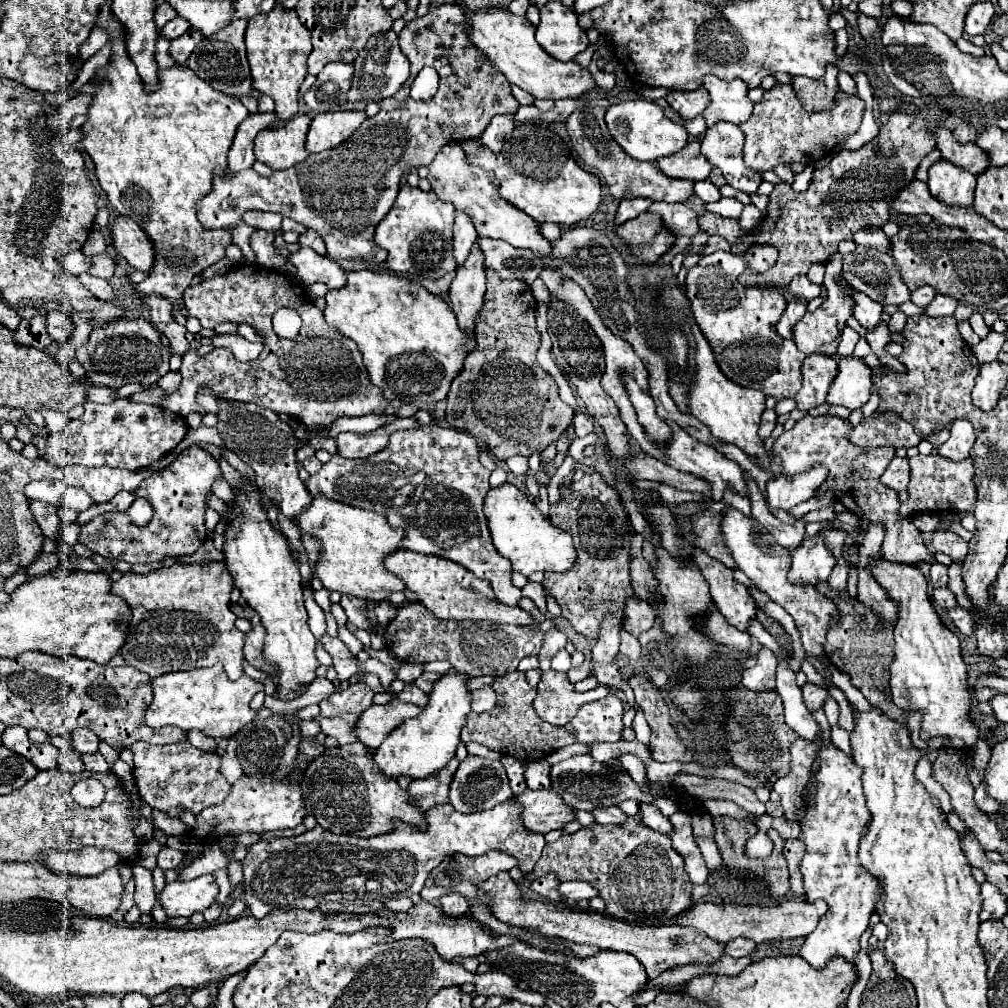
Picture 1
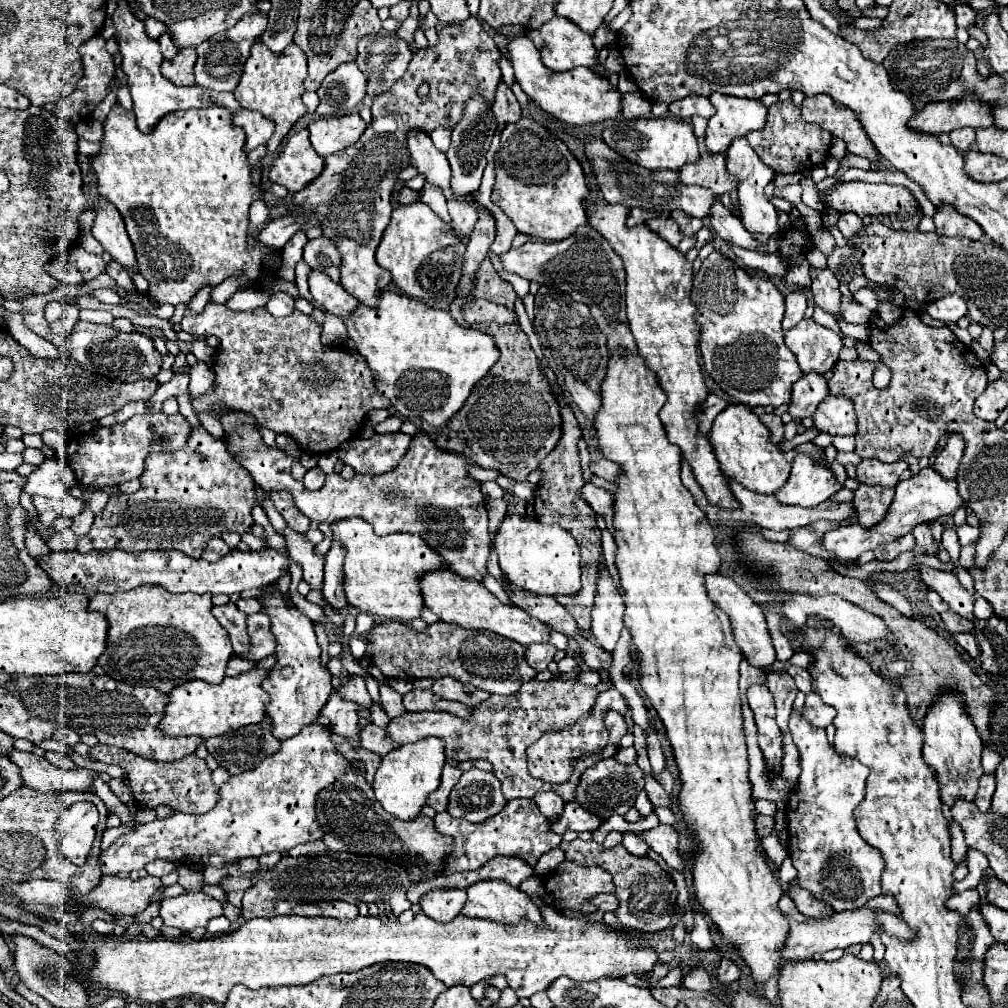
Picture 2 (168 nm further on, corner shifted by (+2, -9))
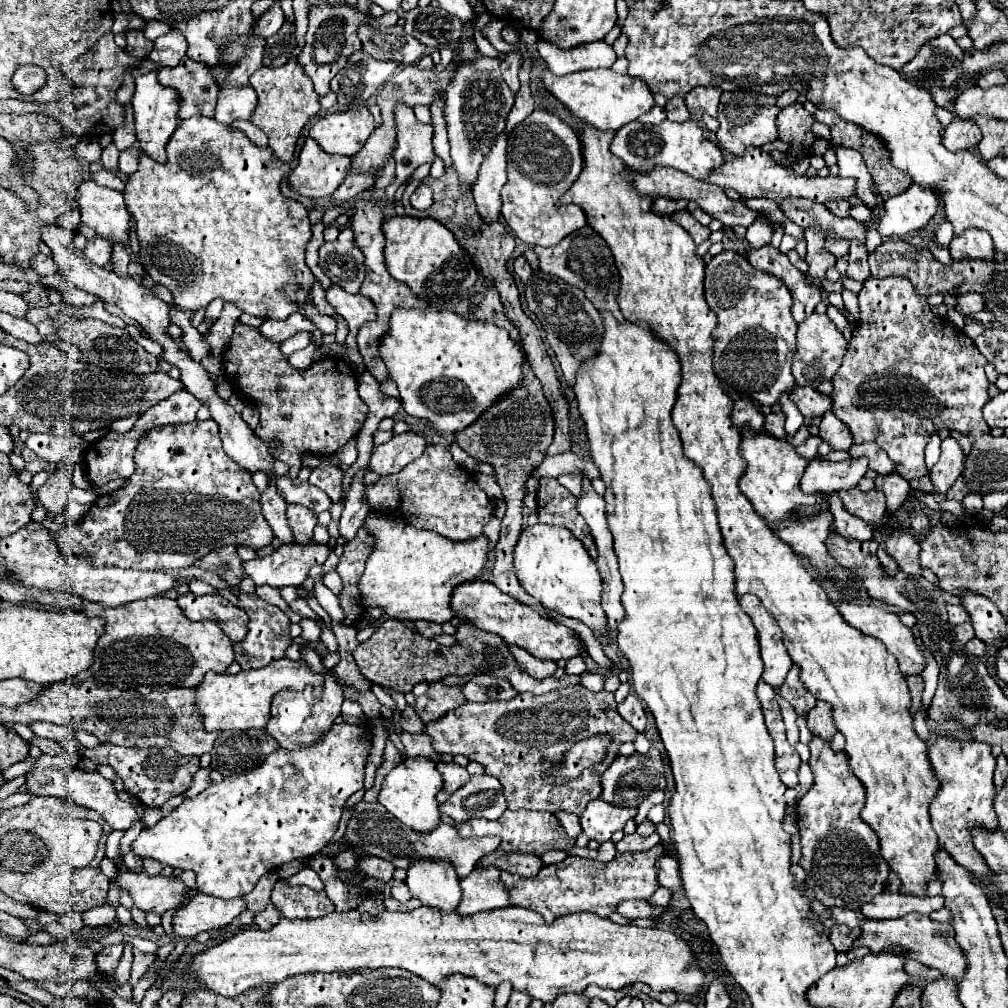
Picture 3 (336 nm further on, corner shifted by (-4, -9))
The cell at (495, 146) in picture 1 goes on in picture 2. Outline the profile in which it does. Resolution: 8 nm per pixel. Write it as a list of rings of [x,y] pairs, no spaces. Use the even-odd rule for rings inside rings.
[[[504,83],[498,85],[496,99],[494,99],[494,105],[492,105],[492,113],[496,117],[498,127],[504,127],[508,123],[516,123],[520,119],[522,109],[518,105],[518,99],[514,97],[514,93]]]

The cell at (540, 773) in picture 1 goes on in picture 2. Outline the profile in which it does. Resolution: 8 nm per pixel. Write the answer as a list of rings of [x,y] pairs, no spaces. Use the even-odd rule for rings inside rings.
[[[538,791],[536,795],[534,795],[534,803],[538,805],[538,809],[546,815],[546,817],[558,817],[560,815],[560,811],[562,811],[562,807],[564,807],[564,801],[562,801],[562,797],[558,795],[558,793],[554,793],[554,791]]]

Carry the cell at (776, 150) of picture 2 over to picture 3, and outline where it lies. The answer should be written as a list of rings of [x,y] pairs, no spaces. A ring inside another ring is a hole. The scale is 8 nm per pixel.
[[[800,103],[780,109],[776,119],[776,127],[780,135],[778,139],[792,143],[790,155],[794,153],[794,157],[798,157],[800,145],[804,145],[804,149],[810,149],[810,145],[816,141],[812,133],[812,123],[814,123],[814,117]]]

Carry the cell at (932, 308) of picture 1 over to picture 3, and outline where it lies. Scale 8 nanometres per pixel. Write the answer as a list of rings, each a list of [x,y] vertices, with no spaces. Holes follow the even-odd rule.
[[[966,293],[966,295],[958,295],[958,305],[956,311],[962,313],[964,317],[972,317],[974,313],[982,311],[986,305],[986,301],[982,299],[982,295],[974,295],[974,293]]]

